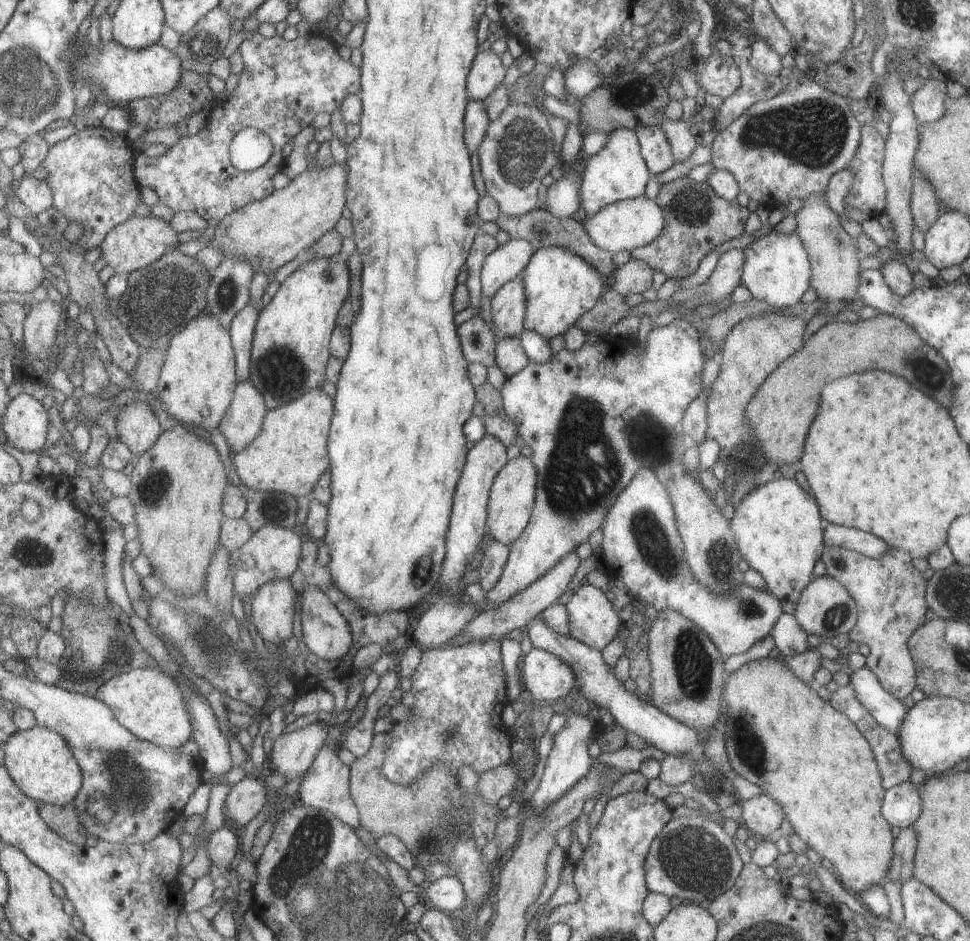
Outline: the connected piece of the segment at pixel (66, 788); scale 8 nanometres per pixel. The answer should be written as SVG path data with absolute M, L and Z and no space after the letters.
M38 725L29 731L18 731L5 746L5 765L11 770L12 778L18 786L31 795L32 798L53 805L69 805L75 802L76 796L84 788L84 769L80 766L79 758L76 758L75 750L72 750L71 742L64 738L63 734L50 730L48 727Z

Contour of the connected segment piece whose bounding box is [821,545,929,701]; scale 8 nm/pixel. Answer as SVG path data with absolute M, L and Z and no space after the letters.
M824 546L821 556L828 576L836 578L858 606L856 626L849 632L850 641L867 644L870 652L865 666L876 674L882 688L898 700L904 700L917 688L916 668L908 650L908 639L926 623L927 580L923 572L912 565L912 555L900 549L890 549L880 558L870 558L850 548Z

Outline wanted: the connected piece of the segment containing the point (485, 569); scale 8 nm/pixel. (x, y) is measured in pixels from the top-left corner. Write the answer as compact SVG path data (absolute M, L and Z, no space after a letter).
M496 539L488 542L488 547L484 552L485 557L479 567L479 584L486 593L500 584L512 551L513 545L508 546Z

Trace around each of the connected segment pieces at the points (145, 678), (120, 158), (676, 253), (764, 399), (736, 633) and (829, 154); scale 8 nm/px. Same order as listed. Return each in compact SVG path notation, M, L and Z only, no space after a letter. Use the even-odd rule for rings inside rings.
M138 668L132 672L114 677L102 686L102 699L113 707L116 718L123 722L142 740L156 743L158 746L179 749L195 738L194 720L184 691L178 682L158 668Z
M104 126L76 131L52 145L43 167L51 174L49 182L56 194L55 207L72 222L84 226L85 233L78 244L86 251L101 247L108 234L134 217L138 206L144 202L144 194L136 180L137 157L132 141Z
M682 177L661 185L658 196L654 202L661 206L666 212L667 224L658 238L654 238L650 244L630 251L631 258L640 259L647 262L653 270L664 272L667 278L683 278L694 274L698 270L700 261L709 253L720 246L723 242L732 240L745 234L744 224L746 224L751 211L746 206L741 206L736 200L726 200L722 198L705 181L696 181L690 177Z
M882 311L873 319L860 320L854 324L838 322L837 320L829 322L805 341L802 350L798 350L796 354L792 354L791 357L781 362L780 366L776 366L776 370L768 374L768 378L765 378L763 384L756 390L756 394L750 398L750 402L746 405L744 424L748 424L752 428L752 434L756 436L756 446L760 446L759 451L764 454L766 462L773 462L776 466L780 466L780 462L790 464L800 461L802 454L804 454L808 426L816 418L816 410L818 410L818 404L820 404L820 398L818 398L820 390L826 382L829 383L832 380L844 378L848 374L856 374L856 372L862 370L888 370L888 372L900 374L912 386L916 386L924 394L936 398L942 406L946 406L946 408L952 406L954 384L952 384L952 375L948 363L942 358L941 354L938 354L932 346L928 346L928 343L920 338L920 335L914 330L914 326L910 326L908 322L904 322L900 318L884 314ZM924 364L938 366L938 370L942 370L944 374L926 374L926 378L918 376L916 368L924 366Z
M643 466L631 484L616 498L602 526L600 558L611 577L622 580L634 603L650 604L658 612L672 608L708 634L725 658L746 652L771 634L783 608L769 590L756 590L742 582L732 592L718 596L698 584L685 558L685 546L668 490L649 466Z
M796 66L789 79L790 83L780 94L752 104L732 124L722 128L711 144L713 166L734 174L742 192L746 192L750 199L756 200L762 206L772 209L778 207L784 198L806 200L812 194L826 195L830 177L852 163L861 141L860 122L845 98L826 90Z

